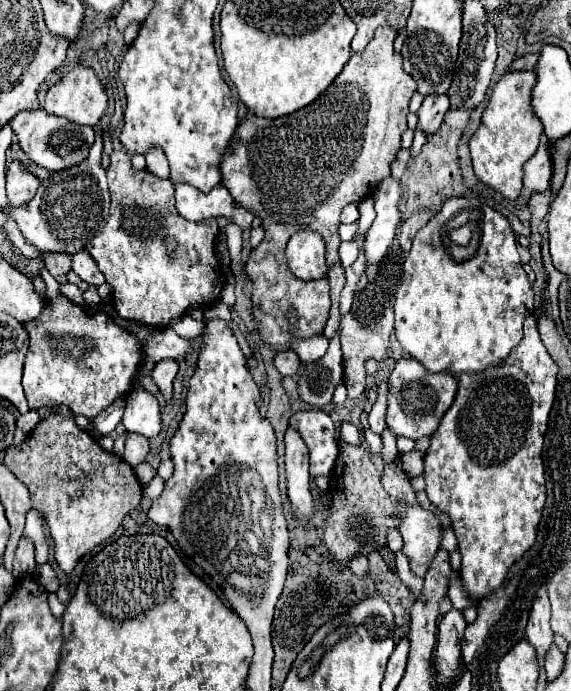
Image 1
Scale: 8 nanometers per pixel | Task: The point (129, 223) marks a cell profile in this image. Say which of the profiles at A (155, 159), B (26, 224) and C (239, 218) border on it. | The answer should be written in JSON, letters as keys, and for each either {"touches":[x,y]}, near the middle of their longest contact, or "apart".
{"A":{"touches":[155,174]},"B":{"touches":[108,210]},"C":{"touches":[187,218]}}

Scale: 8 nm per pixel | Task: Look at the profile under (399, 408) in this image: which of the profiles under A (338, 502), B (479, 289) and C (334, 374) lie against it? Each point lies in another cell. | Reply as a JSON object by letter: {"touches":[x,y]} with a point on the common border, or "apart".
{"A":"apart","B":{"touches":[428,370]},"C":"apart"}

